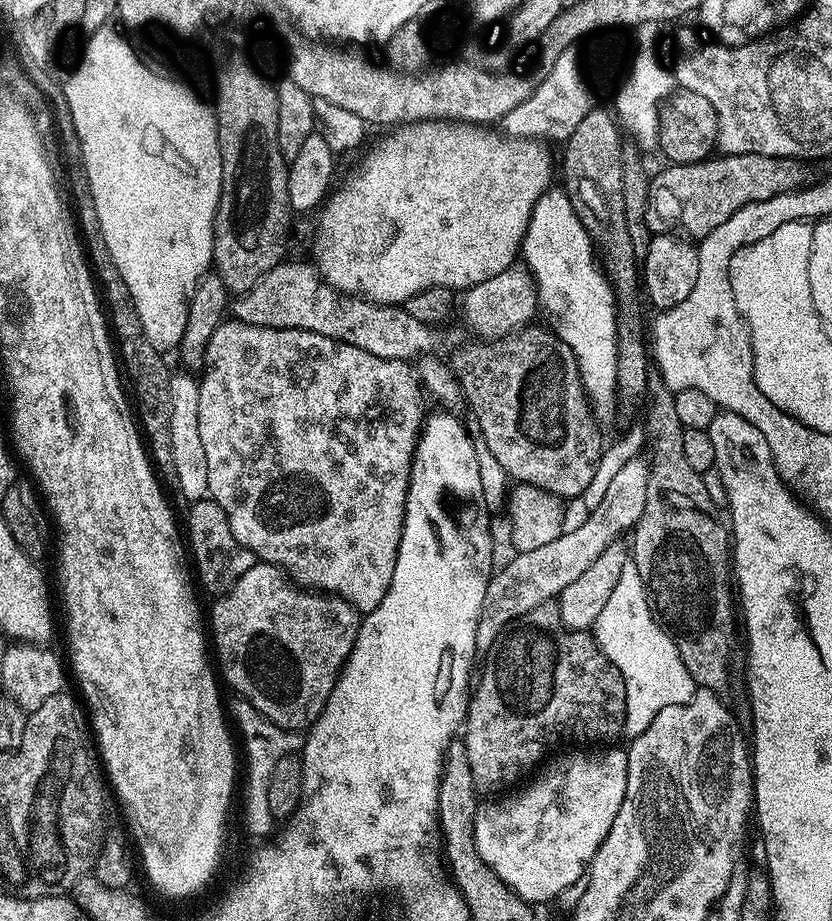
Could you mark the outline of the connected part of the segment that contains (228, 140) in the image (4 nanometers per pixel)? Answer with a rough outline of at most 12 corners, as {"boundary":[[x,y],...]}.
{"boundary":[[220,76],[212,259],[232,294],[282,260],[294,219],[276,96]]}

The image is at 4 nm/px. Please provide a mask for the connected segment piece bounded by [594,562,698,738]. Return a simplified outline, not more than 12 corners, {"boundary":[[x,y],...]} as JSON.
{"boundary":[[621,567],[598,615],[600,651],[624,680],[623,735],[698,691],[658,624],[641,570]]}

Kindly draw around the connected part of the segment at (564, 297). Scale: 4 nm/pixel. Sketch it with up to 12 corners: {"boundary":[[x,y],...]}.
{"boundary":[[540,195],[522,260],[539,311],[588,336],[613,283],[573,197]]}

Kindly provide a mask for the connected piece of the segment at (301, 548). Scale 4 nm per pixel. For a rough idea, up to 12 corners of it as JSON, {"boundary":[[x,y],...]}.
{"boundary":[[221,322],[208,496],[367,614],[426,412],[409,361]]}

